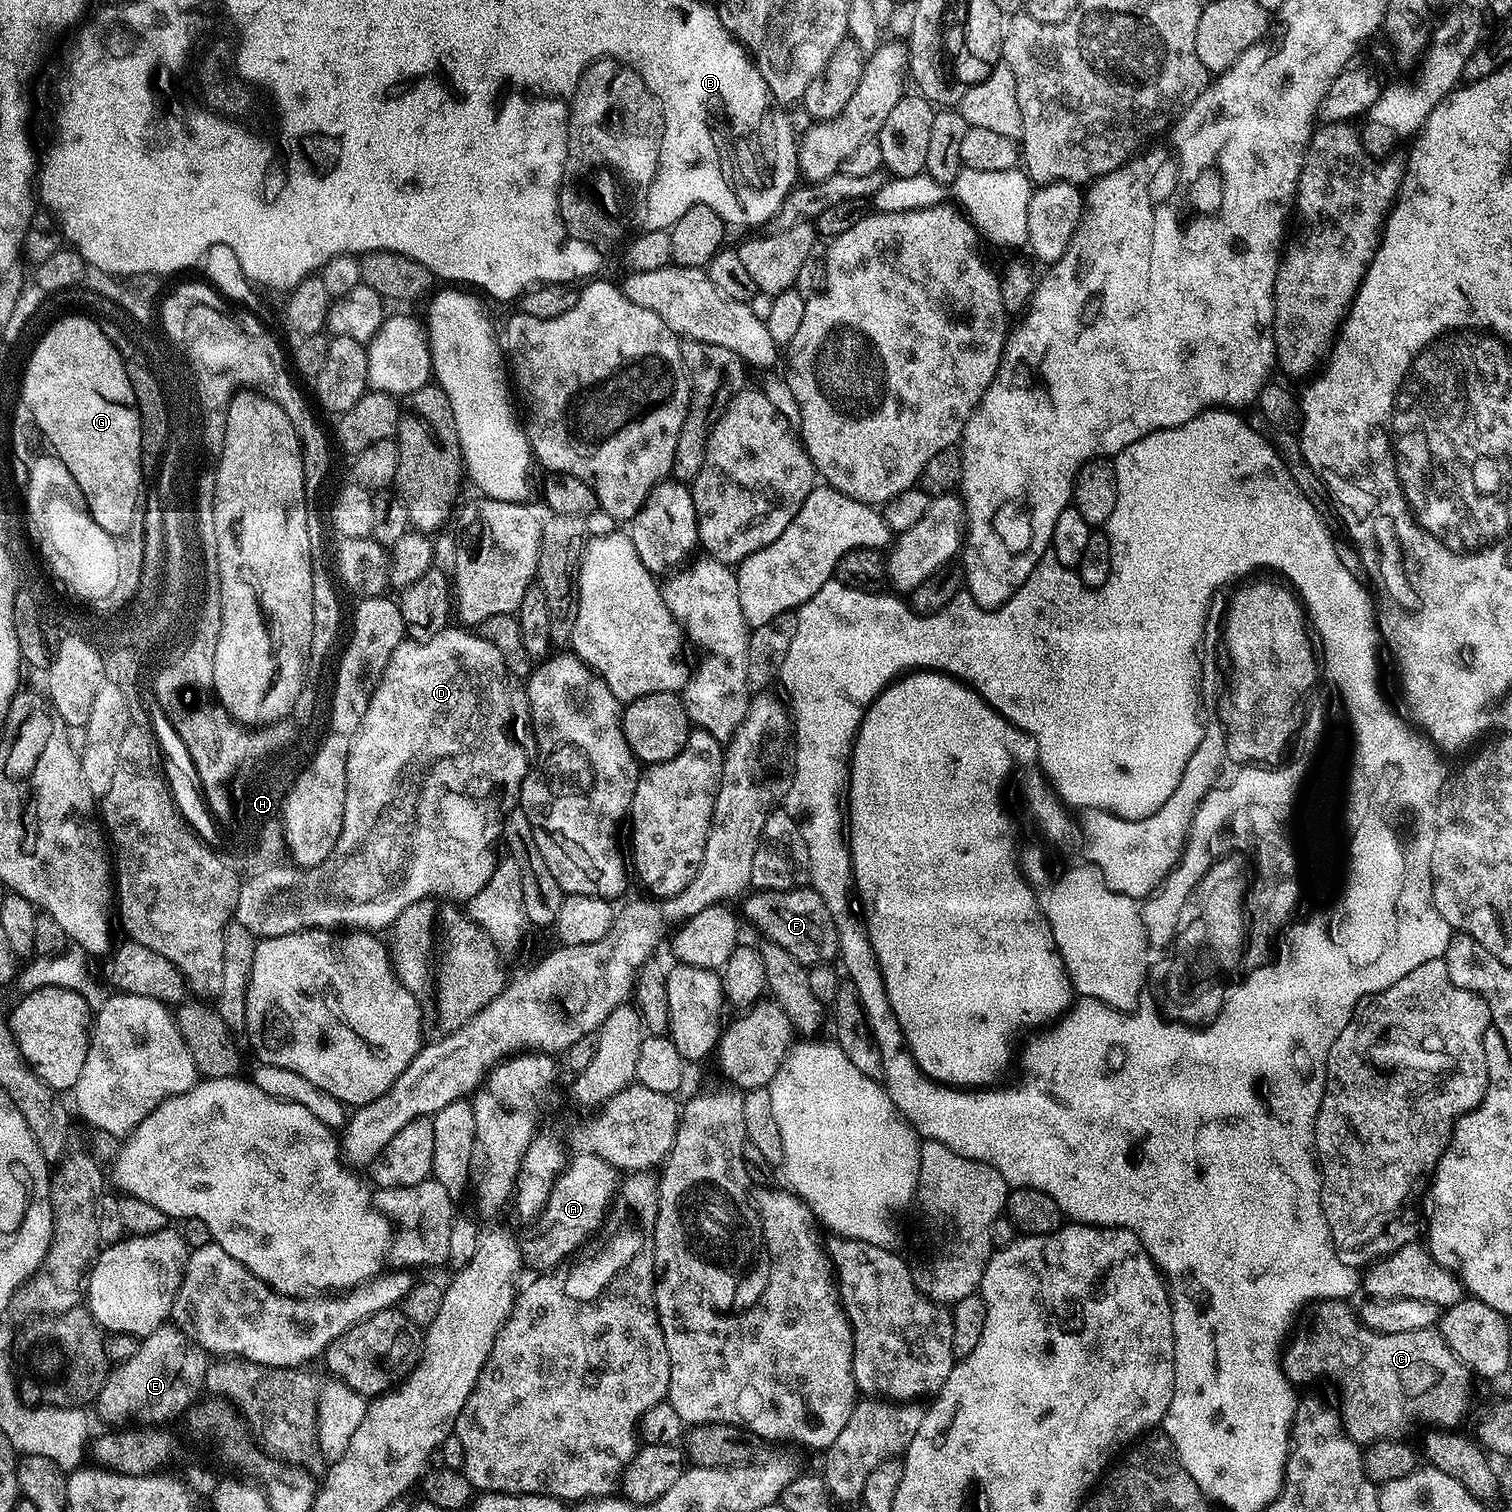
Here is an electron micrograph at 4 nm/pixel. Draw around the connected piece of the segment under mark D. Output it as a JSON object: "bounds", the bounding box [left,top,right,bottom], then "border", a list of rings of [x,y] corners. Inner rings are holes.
{"bounds":[234,626,537,932],"border":[[[460,626],[444,628],[429,640],[405,639],[390,658],[378,686],[372,691],[368,706],[362,712],[362,719],[351,741],[347,757],[347,796],[344,817],[341,836],[334,846],[334,859],[327,868],[324,868],[324,872],[312,872],[308,880],[302,880],[300,876],[292,876],[292,880],[277,880],[277,877],[268,877],[265,874],[245,879],[240,885],[234,913],[235,923],[246,926],[246,930],[258,926],[258,928],[288,928],[292,932],[300,932],[302,916],[318,916],[318,904],[322,904],[322,900],[332,900],[332,930],[339,929],[343,924],[345,924],[343,927],[348,930],[377,930],[376,928],[388,930],[393,927],[399,915],[408,906],[419,900],[449,896],[452,900],[471,901],[472,897],[478,894],[478,890],[482,890],[482,886],[490,882],[490,874],[494,874],[498,855],[496,856],[495,850],[492,849],[492,843],[501,839],[504,821],[521,799],[530,769],[528,759],[531,761],[536,751],[537,742],[530,723],[525,685],[513,677],[506,662],[502,662],[502,654],[498,654],[498,650],[494,650],[490,642],[483,640],[475,631],[465,630]],[[271,895],[277,896],[276,916],[268,916],[268,901]]]}

